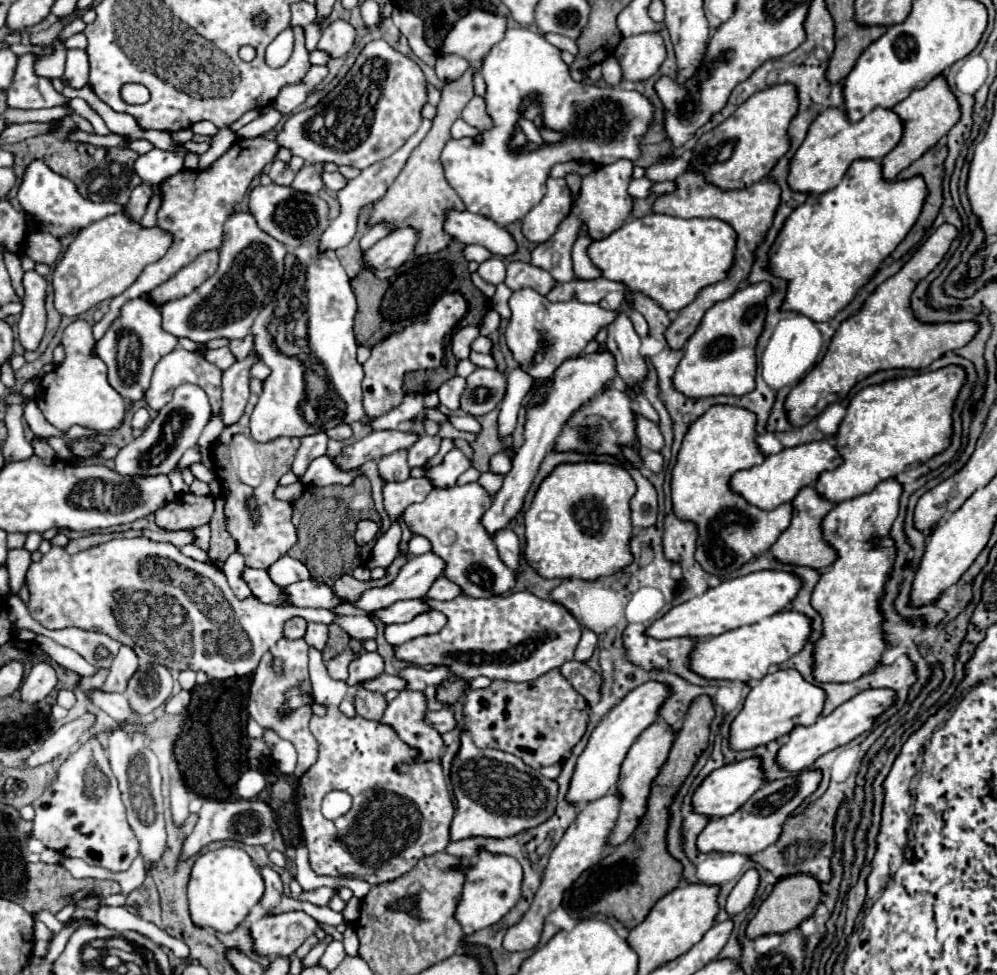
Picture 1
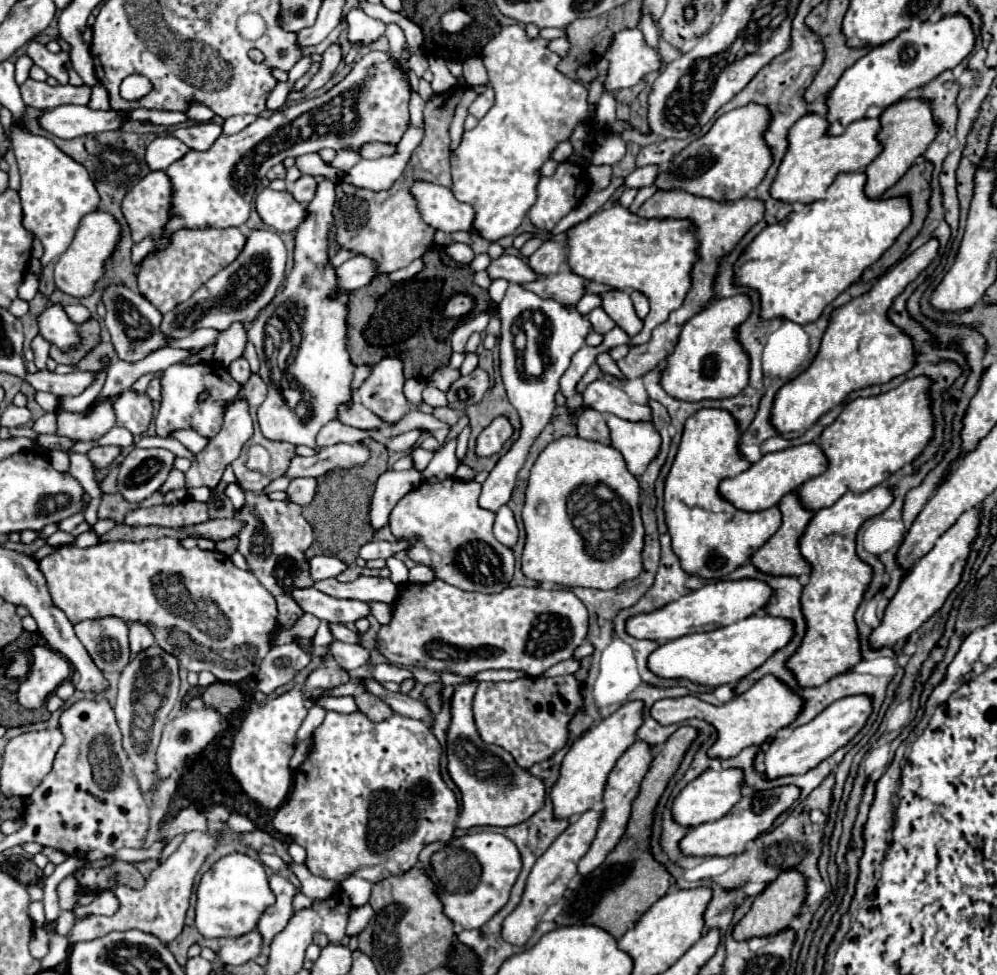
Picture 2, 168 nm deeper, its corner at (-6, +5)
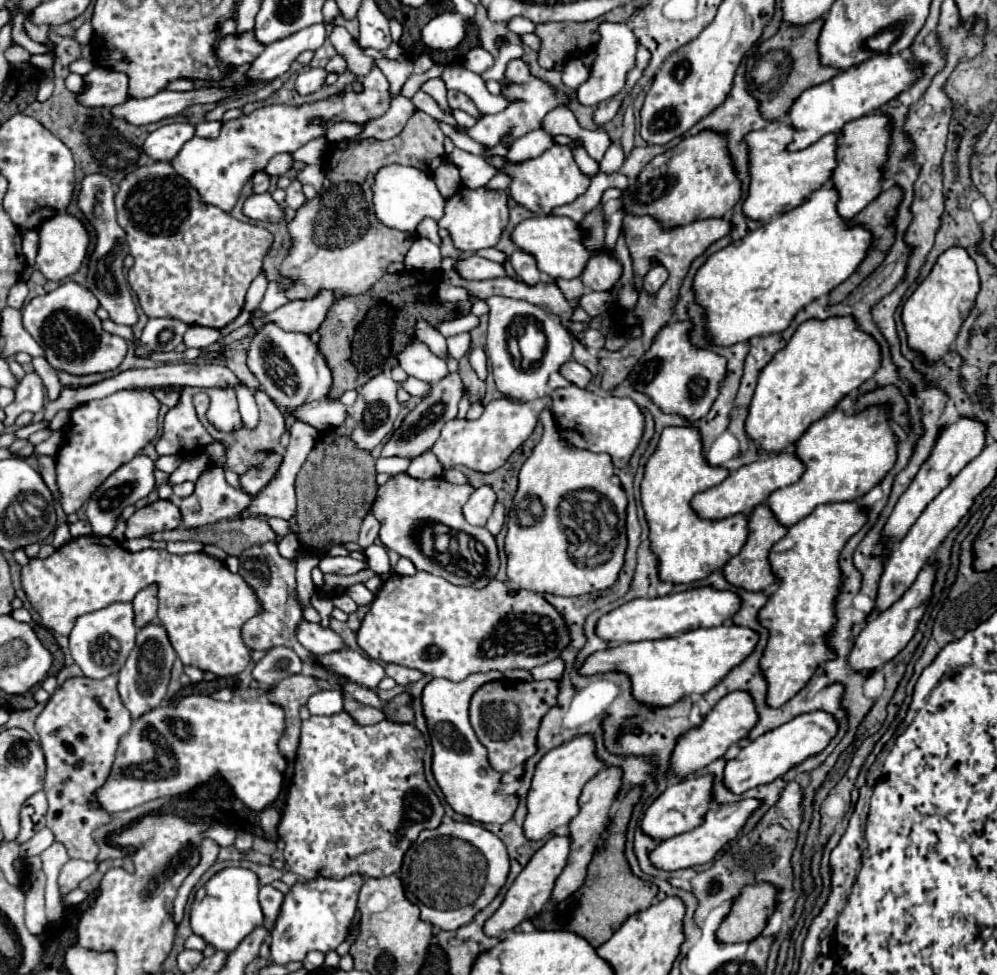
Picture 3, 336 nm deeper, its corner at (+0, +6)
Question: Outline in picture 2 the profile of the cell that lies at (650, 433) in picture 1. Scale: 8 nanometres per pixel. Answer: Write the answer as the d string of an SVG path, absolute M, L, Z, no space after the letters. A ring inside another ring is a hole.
M597 379L585 389L583 405L601 413L613 413L633 423L653 419L653 411L649 405L635 403L631 397L627 397L627 393L621 387L611 385L605 379Z

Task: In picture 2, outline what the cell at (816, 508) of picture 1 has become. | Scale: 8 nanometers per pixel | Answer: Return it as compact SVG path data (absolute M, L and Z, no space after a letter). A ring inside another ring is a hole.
M793 491L789 495L785 495L781 501L779 501L779 507L781 507L781 513L783 513L783 523L779 527L779 531L759 549L755 551L755 555L751 557L755 567L765 571L765 573L771 573L771 575L795 575L795 577L807 577L811 573L811 565L807 563L807 559L801 555L801 549L799 549L799 541L811 521L811 517L815 515L813 509L807 509L801 501L799 501L799 493Z

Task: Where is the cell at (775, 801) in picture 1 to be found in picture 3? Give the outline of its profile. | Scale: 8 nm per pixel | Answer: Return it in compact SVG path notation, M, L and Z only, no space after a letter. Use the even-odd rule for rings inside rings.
M741 800L741 802L733 802L733 804L725 804L725 806L711 806L705 812L705 816L697 828L683 832L683 834L677 834L665 842L659 842L655 846L655 850L649 854L651 864L659 870L681 870L681 868L693 868L693 866L711 862L715 858L715 854L729 840L733 840L739 834L739 830L747 822L747 818L757 808L759 808L759 800Z

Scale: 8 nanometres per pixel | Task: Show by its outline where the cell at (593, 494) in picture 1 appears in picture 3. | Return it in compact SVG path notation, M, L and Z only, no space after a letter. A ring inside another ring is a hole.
M545 408L539 418L543 424L543 438L535 446L533 454L529 456L529 460L523 464L519 472L519 488L513 498L513 510L509 512L509 522L507 522L505 552L507 552L509 592L517 594L519 590L529 590L537 594L581 596L581 594L605 590L613 586L613 582L617 582L617 576L623 566L623 556L627 548L627 538L625 538L627 496L621 486L615 486L611 482L615 470L607 454L577 450L567 442L561 442L561 438L557 438L557 426L551 410ZM529 496L539 498L543 506L543 514L535 526L521 528L517 526L515 506Z

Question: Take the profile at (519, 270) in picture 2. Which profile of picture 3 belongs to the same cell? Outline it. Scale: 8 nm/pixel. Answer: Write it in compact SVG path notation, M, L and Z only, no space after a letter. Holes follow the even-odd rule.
M477 254L463 258L463 260L455 260L453 266L463 278L469 278L469 280L489 280L489 278L505 276L505 270L503 270L501 264L485 260Z

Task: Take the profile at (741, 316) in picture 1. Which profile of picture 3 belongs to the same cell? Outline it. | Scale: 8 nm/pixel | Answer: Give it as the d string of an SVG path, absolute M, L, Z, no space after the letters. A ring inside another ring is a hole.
M671 320L669 324L665 324L657 332L651 348L633 366L627 380L637 392L649 396L661 408L661 412L677 414L693 424L711 410L717 398L719 382L721 378L725 378L727 360L713 354L711 350L695 350L689 342L689 336L685 336L689 328L689 322L679 320Z

